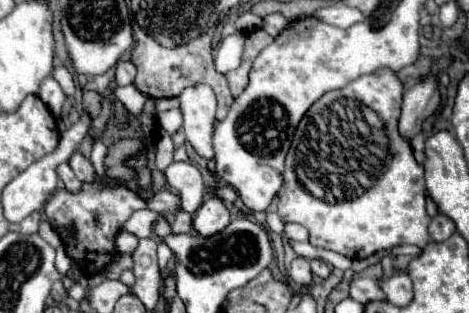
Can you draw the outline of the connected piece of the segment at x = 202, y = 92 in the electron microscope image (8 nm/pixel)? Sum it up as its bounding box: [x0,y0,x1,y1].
[179,84,217,172]

